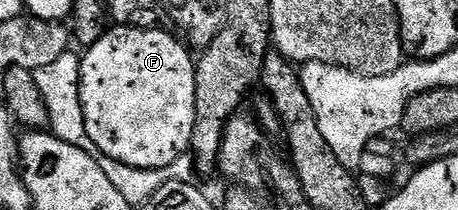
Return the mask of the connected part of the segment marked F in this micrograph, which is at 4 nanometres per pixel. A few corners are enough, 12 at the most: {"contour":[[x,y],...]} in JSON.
{"contour":[[111,27],[81,54],[102,157],[187,156],[196,61],[172,34]]}

